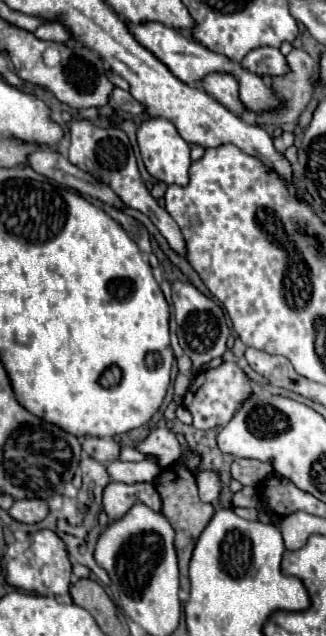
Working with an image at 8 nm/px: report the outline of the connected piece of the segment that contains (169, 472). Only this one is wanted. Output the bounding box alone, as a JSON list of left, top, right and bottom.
[154,463,214,591]

